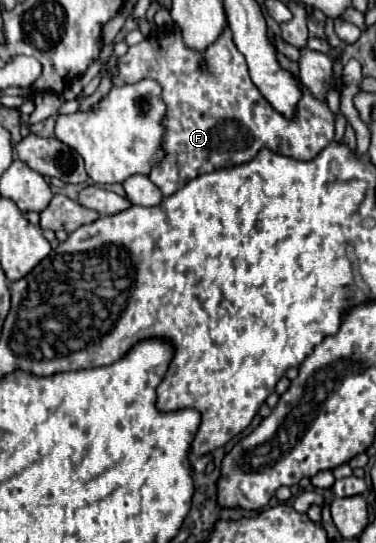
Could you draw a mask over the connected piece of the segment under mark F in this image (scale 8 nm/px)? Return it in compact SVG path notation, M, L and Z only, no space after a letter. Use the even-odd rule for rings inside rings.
M175 27L169 33L153 35L145 39L139 45L129 47L129 51L119 59L119 75L115 79L115 85L125 85L125 83L135 83L141 81L143 77L151 77L159 81L163 87L163 101L167 103L167 117L165 117L165 127L167 127L167 137L165 137L165 159L161 165L151 169L149 179L161 189L163 197L169 197L177 193L185 183L191 179L211 173L215 169L225 169L225 167L235 167L249 163L261 149L269 149L277 155L291 157L297 161L311 161L315 159L325 147L333 143L335 137L335 117L329 111L325 101L317 101L303 85L303 99L299 101L297 117L295 119L285 119L279 115L257 91L257 87L251 83L249 73L247 73L247 63L245 57L237 51L229 27L223 31L223 35L217 39L215 45L211 45L205 53L195 53L183 45L181 33ZM201 57L205 57L207 69L201 69Z

